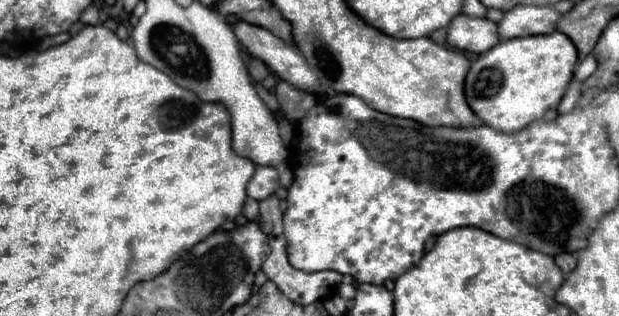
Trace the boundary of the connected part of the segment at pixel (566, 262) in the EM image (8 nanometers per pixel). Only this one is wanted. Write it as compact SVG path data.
M559 254L559 256L555 256L555 264L557 264L565 274L569 274L569 272L577 266L577 260L575 260L573 254Z

